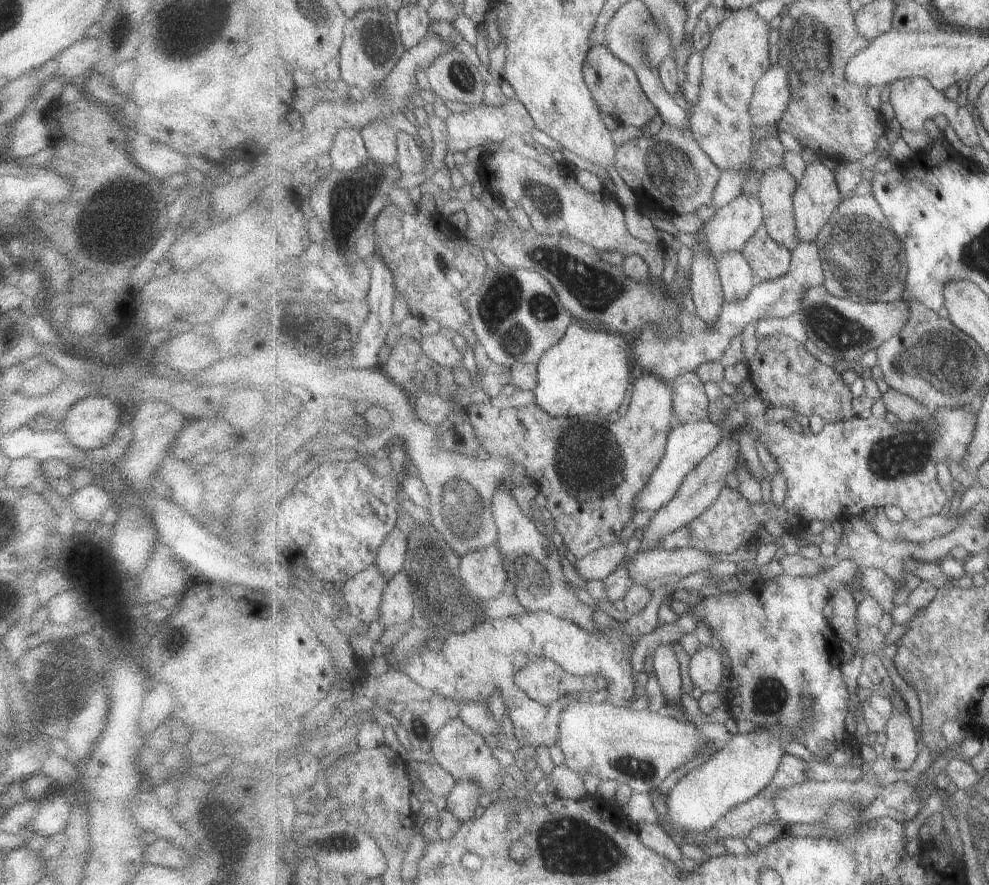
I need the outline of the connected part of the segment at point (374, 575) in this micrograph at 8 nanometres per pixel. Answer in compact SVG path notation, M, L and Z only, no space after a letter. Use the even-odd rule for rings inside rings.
M376 564L350 578L339 590L341 600L354 617L368 626L380 620L383 595L388 580Z

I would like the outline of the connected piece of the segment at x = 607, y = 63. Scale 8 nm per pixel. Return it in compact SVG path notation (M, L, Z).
M603 44L595 45L590 50L584 74L587 86L590 87L594 99L603 113L613 115L621 124L631 124L638 129L643 129L657 116L658 108L643 90L636 71L630 64L615 56L607 45Z

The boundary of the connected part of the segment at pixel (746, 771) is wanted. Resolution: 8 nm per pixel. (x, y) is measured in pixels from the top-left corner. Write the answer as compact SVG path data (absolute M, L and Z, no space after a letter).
M781 725L769 728L757 726L752 732L733 735L723 748L687 772L670 790L667 794L667 821L676 829L687 832L700 833L710 829L735 806L757 796L772 783L787 754L785 744L795 740L792 732Z

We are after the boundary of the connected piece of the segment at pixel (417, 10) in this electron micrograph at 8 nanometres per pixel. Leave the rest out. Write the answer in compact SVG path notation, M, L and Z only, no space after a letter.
M404 4L397 12L397 23L403 42L410 49L430 34L432 22L428 10L418 4Z

